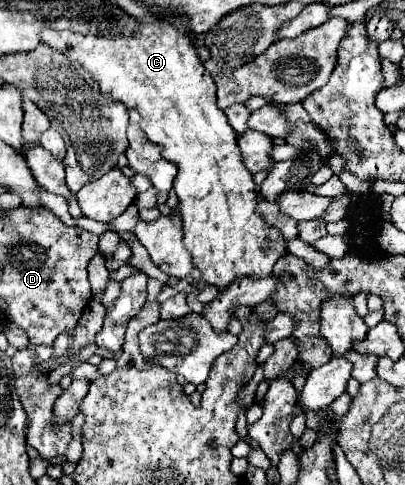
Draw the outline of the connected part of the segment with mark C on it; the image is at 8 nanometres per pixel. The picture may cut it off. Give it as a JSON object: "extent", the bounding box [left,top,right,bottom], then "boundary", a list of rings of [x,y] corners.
{"extent":[40,16,286,292],"boundary":[[[164,16],[158,24],[142,24],[138,22],[134,30],[128,30],[124,24],[112,24],[106,32],[100,32],[100,34],[80,34],[80,32],[72,32],[72,30],[42,30],[40,32],[42,36],[42,42],[48,44],[52,50],[58,50],[62,52],[64,56],[68,56],[70,60],[76,60],[84,66],[86,72],[92,74],[92,78],[96,78],[98,86],[100,86],[100,92],[102,94],[110,94],[110,98],[114,102],[120,102],[124,104],[126,108],[134,108],[138,110],[140,114],[140,128],[144,132],[144,136],[148,138],[148,142],[152,144],[158,144],[162,148],[162,154],[164,158],[168,158],[170,162],[174,162],[178,166],[178,176],[174,180],[174,190],[176,190],[176,196],[178,196],[178,210],[180,210],[180,218],[182,218],[182,230],[184,230],[184,246],[186,250],[190,252],[192,256],[192,264],[200,270],[202,278],[206,280],[206,284],[210,286],[216,286],[218,292],[224,292],[234,280],[242,278],[242,276],[252,276],[252,278],[266,278],[272,274],[272,268],[274,264],[286,254],[286,242],[282,238],[282,234],[268,226],[264,222],[264,218],[256,212],[256,204],[258,204],[258,192],[256,192],[256,184],[252,180],[252,174],[248,174],[248,170],[244,170],[244,162],[240,158],[240,148],[236,146],[236,132],[232,130],[232,126],[228,126],[228,120],[226,120],[226,114],[216,106],[216,86],[214,86],[214,80],[210,78],[210,74],[206,72],[202,60],[198,58],[196,54],[196,48],[192,44],[192,40],[188,38],[188,32],[186,32],[186,26],[178,20],[170,20],[170,16]]]}

